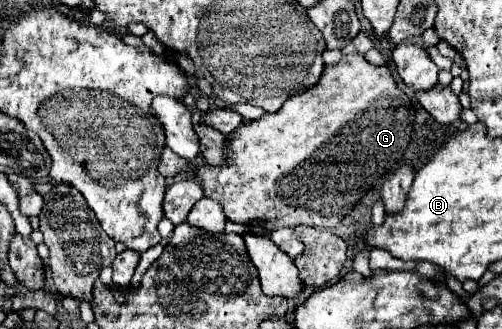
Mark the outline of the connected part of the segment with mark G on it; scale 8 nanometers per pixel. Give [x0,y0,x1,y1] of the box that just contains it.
[188,54,414,230]

